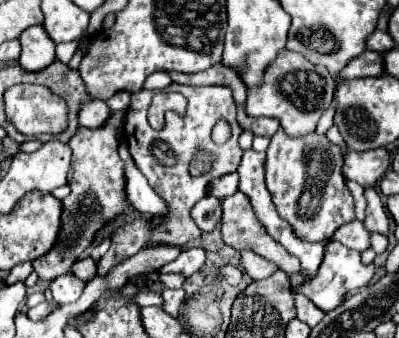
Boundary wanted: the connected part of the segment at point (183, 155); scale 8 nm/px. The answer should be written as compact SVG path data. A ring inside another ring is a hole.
M170 83L162 91L182 93L188 99L186 115L170 113L168 123L164 125L164 129L160 129L160 131L152 129L146 115L148 115L148 107L150 107L152 97L158 91L138 91L138 93L132 95L132 103L130 103L128 113L126 113L124 133L126 133L130 155L132 155L136 167L148 179L150 187L162 199L168 201L170 213L166 215L166 223L162 225L162 229L150 229L148 225L128 225L124 229L118 229L112 237L108 253L98 261L98 275L108 273L114 265L118 265L120 261L124 261L130 255L136 255L142 247L146 247L152 241L154 243L166 243L166 245L184 245L188 241L198 239L202 235L202 231L190 219L190 207L206 195L208 183L214 177L234 173L238 169L238 163L240 163L240 157L242 157L242 149L238 147L238 137L240 137L242 129L236 123L236 103L232 99L232 89L226 87L226 85L200 85L200 87L194 87L194 85ZM218 119L226 119L232 125L232 137L224 145L216 145L210 139L210 131L212 131L212 127ZM198 151L214 155L214 161L212 161L210 171L206 171L204 175L192 177L188 169L190 169L190 163L192 163L192 159Z

